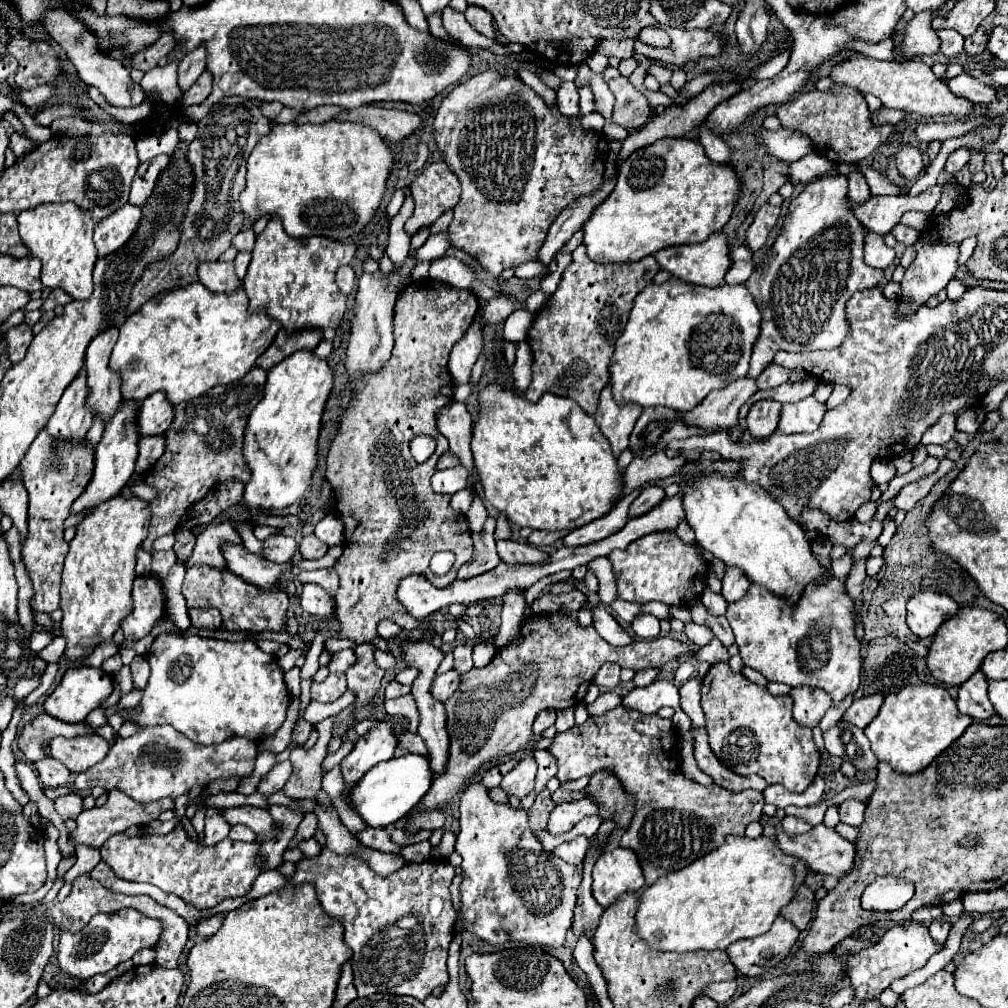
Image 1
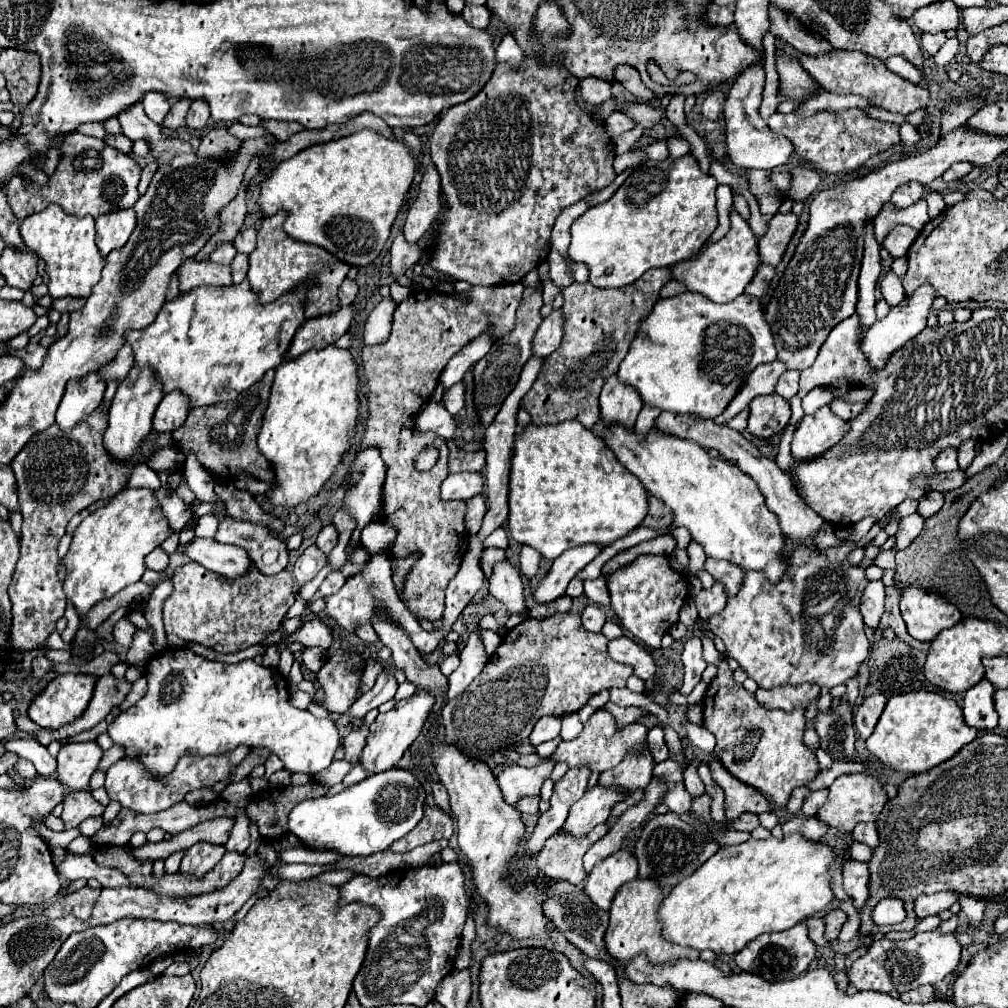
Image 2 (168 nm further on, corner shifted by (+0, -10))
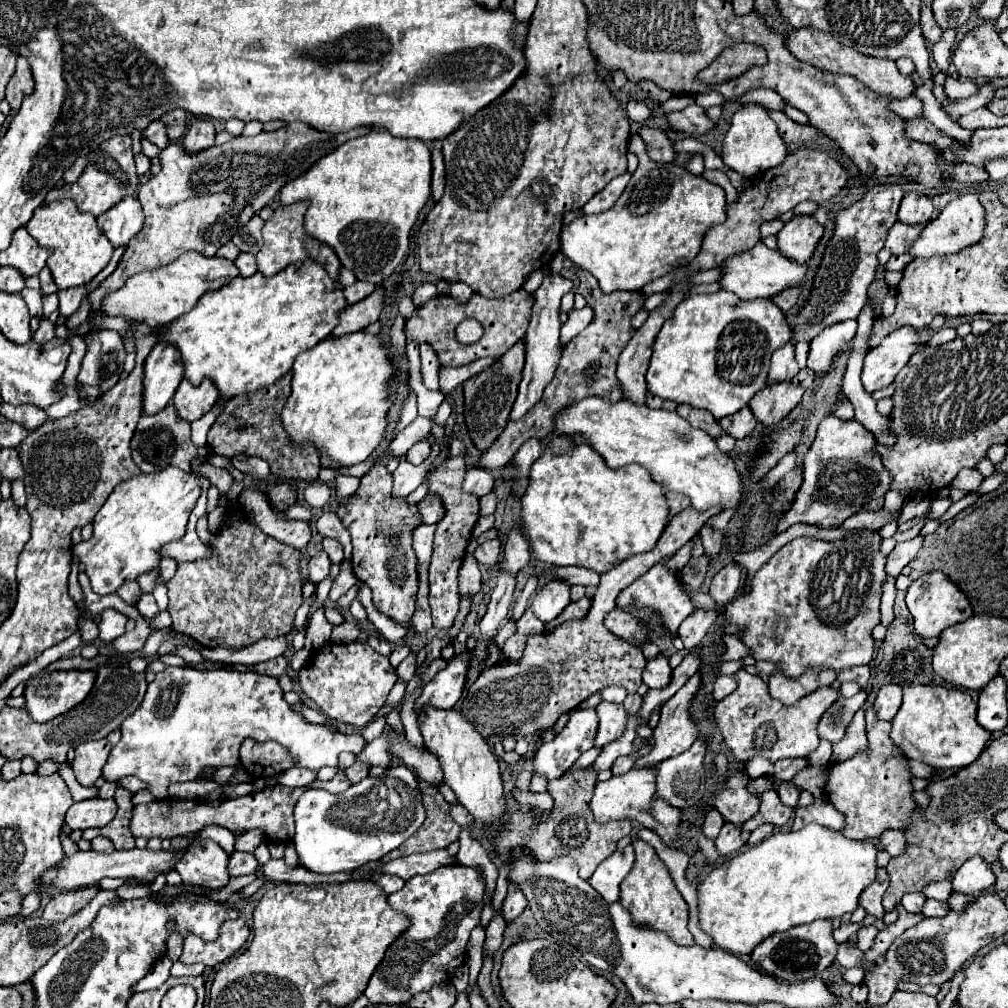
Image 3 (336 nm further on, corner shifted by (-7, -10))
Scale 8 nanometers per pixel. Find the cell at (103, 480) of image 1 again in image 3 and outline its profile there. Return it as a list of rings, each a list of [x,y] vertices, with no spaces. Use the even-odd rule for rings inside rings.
[[[158,342],[144,362],[144,414],[158,414],[172,400],[182,380],[182,372],[184,366],[180,364],[180,352],[164,342]]]

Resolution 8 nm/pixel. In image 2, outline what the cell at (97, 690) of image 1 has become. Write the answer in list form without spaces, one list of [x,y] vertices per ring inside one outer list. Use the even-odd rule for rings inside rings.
[[[59,674],[37,694],[27,716],[41,728],[59,728],[81,716],[93,696],[95,676]]]

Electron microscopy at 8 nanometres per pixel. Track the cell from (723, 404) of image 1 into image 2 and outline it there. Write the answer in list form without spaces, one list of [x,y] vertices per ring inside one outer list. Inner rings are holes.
[[[775,360],[775,362],[769,362],[769,364],[757,366],[757,368],[751,372],[749,382],[739,390],[739,394],[731,400],[731,404],[725,408],[725,412],[715,418],[715,422],[717,422],[717,424],[727,424],[733,416],[737,416],[741,410],[745,410],[755,396],[771,394],[771,392],[775,390],[775,384],[777,384],[779,376],[781,376],[785,370],[787,370],[787,368],[785,368],[785,364],[783,364],[781,360]]]

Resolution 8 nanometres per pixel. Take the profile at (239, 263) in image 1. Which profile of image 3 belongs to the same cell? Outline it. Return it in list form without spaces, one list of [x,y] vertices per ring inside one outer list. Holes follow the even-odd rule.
[[[240,254],[234,260],[234,264],[240,270],[240,276],[252,276],[256,272],[256,260],[254,260],[252,254]]]

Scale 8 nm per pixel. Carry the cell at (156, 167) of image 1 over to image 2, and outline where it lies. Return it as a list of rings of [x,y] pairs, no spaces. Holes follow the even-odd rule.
[[[151,162],[151,164],[147,164],[147,166],[141,170],[141,180],[139,180],[139,194],[143,194],[143,192],[147,190],[147,186],[149,186],[151,178],[153,178],[155,170],[157,170],[157,162]]]

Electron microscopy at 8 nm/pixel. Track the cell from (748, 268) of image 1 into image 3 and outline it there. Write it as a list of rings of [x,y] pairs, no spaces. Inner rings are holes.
[[[786,288],[786,290],[778,292],[778,294],[774,294],[772,300],[774,300],[774,304],[778,304],[782,310],[790,310],[790,308],[796,304],[798,294],[800,294],[798,288]]]

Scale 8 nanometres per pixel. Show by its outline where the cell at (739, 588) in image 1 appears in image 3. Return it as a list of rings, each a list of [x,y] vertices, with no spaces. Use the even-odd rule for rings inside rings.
[[[704,526],[704,528],[700,530],[700,538],[702,538],[702,546],[704,546],[706,556],[710,558],[710,562],[714,562],[716,556],[720,554],[724,534],[718,532],[718,530],[712,530],[712,528],[706,528],[706,526]]]

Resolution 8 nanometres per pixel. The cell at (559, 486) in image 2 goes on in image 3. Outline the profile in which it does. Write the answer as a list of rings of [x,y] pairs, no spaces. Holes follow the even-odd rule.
[[[554,436],[548,442],[548,448],[544,448],[542,456],[530,468],[528,488],[522,496],[520,528],[540,562],[554,566],[574,564],[592,568],[602,574],[624,560],[628,554],[652,550],[666,524],[668,506],[664,490],[650,478],[648,470],[638,464],[617,470],[608,468],[604,458],[588,442],[572,444],[570,436]]]

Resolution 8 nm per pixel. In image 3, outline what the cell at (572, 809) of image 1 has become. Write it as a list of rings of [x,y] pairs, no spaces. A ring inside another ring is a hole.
[[[632,768],[630,772],[622,774],[622,776],[612,776],[606,782],[596,782],[594,794],[588,802],[590,812],[594,814],[594,820],[598,824],[610,822],[610,820],[636,820],[642,822],[642,826],[654,830],[656,834],[660,834],[660,838],[666,844],[672,844],[672,840],[676,838],[676,828],[680,824],[680,810],[668,806],[664,800],[656,800],[654,798],[654,790],[656,790],[656,782],[654,782],[654,768],[652,772],[636,772],[636,768]]]

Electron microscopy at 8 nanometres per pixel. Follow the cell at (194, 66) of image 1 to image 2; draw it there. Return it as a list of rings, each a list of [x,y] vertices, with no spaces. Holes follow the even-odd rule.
[[[179,100],[177,104],[173,104],[169,114],[161,122],[161,126],[167,130],[177,130],[179,126],[185,126],[185,114],[189,110],[189,104],[191,104],[191,100]]]

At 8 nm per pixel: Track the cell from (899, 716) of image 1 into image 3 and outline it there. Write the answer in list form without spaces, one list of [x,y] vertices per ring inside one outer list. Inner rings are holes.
[[[886,684],[876,696],[874,712],[880,720],[894,718],[890,740],[904,756],[942,770],[972,764],[990,740],[990,732],[980,728],[976,722],[976,702],[970,694],[960,692],[960,688],[944,688],[932,684],[906,686],[902,700],[902,688],[896,684]]]

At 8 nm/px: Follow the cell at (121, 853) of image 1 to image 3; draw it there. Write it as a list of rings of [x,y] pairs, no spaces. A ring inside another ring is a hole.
[[[232,852],[232,856],[230,856],[230,864],[228,864],[230,878],[238,878],[238,876],[252,874],[256,868],[258,868],[258,860],[254,858],[254,854]]]

